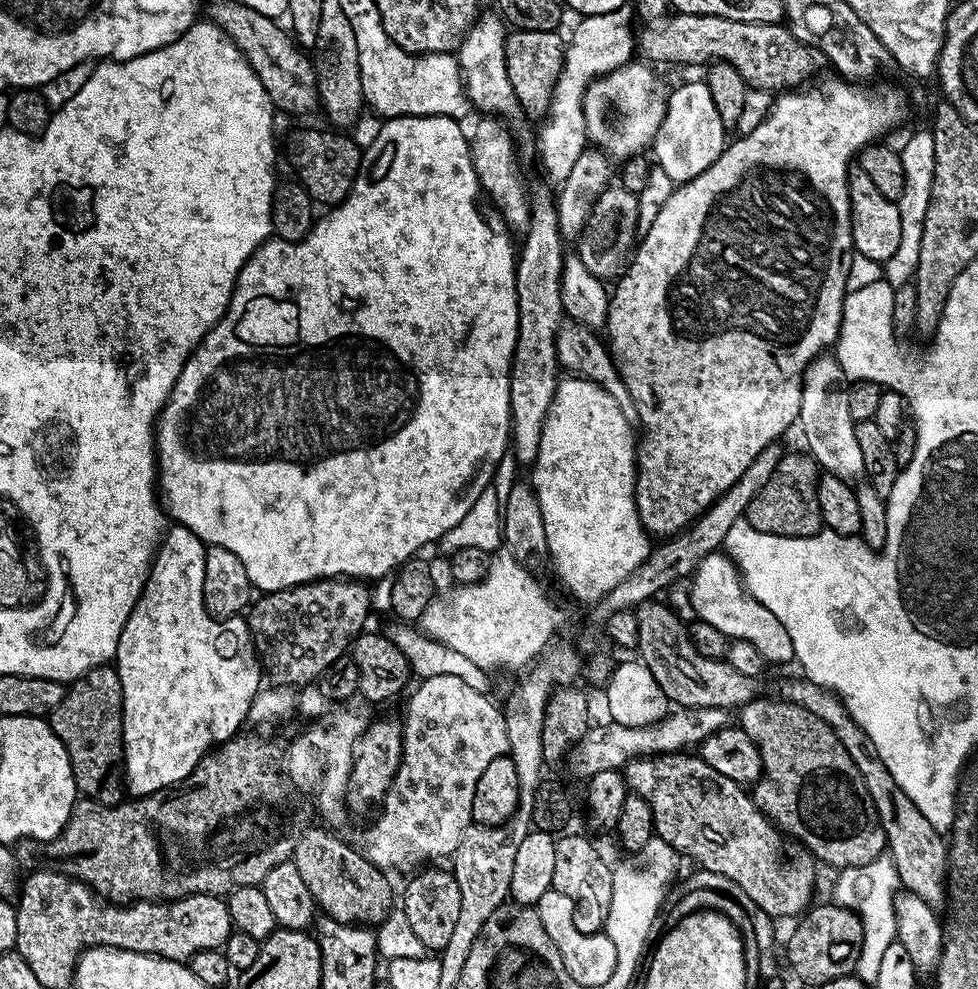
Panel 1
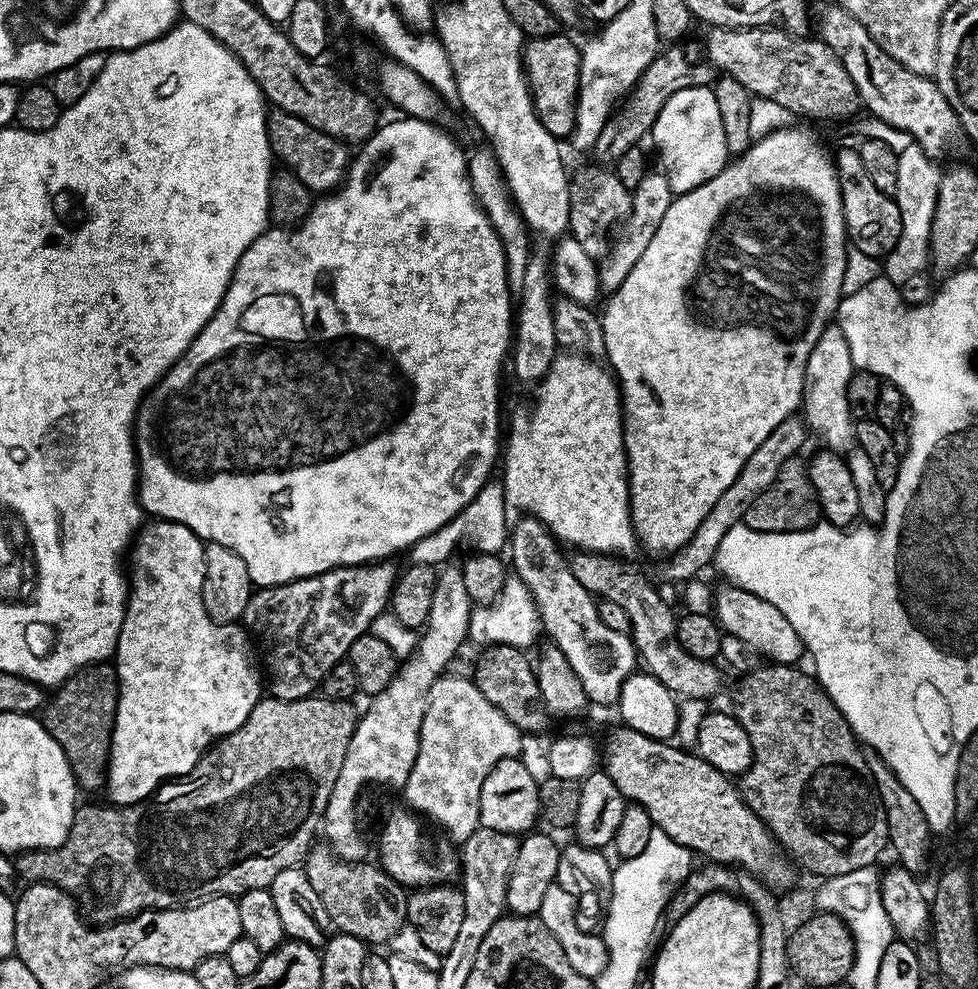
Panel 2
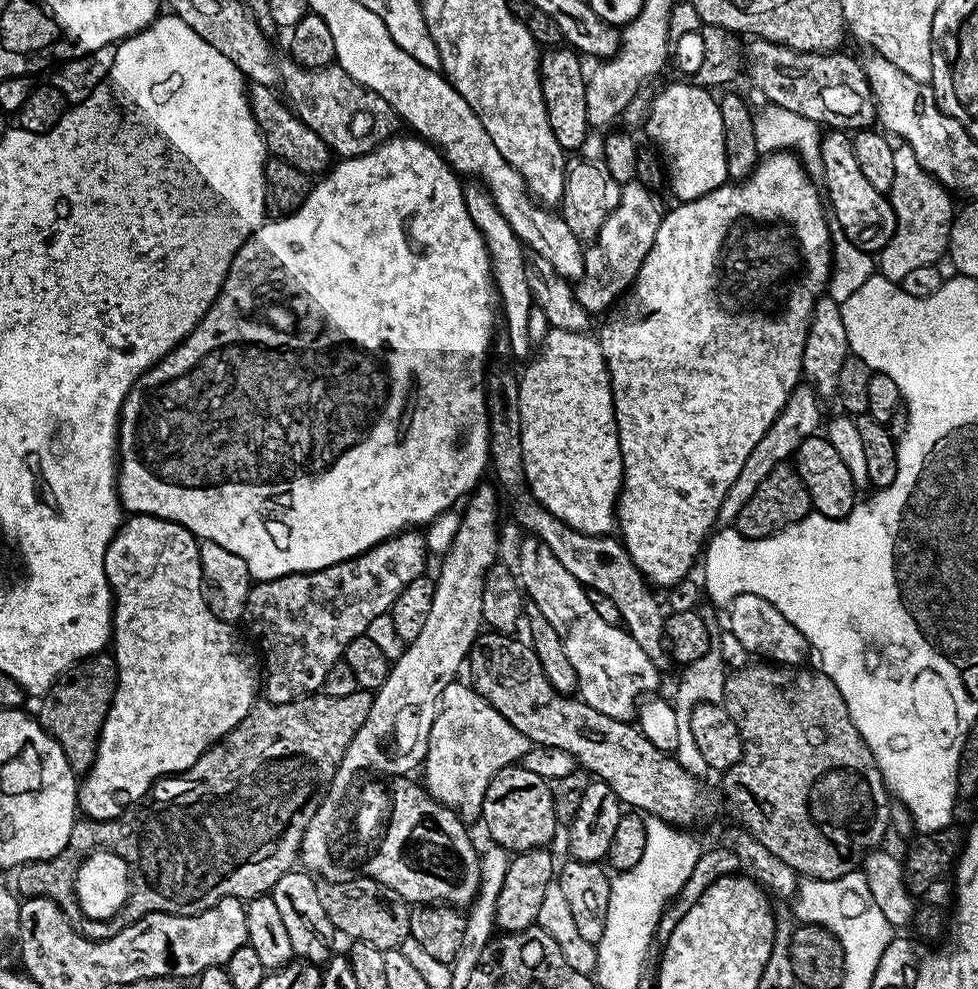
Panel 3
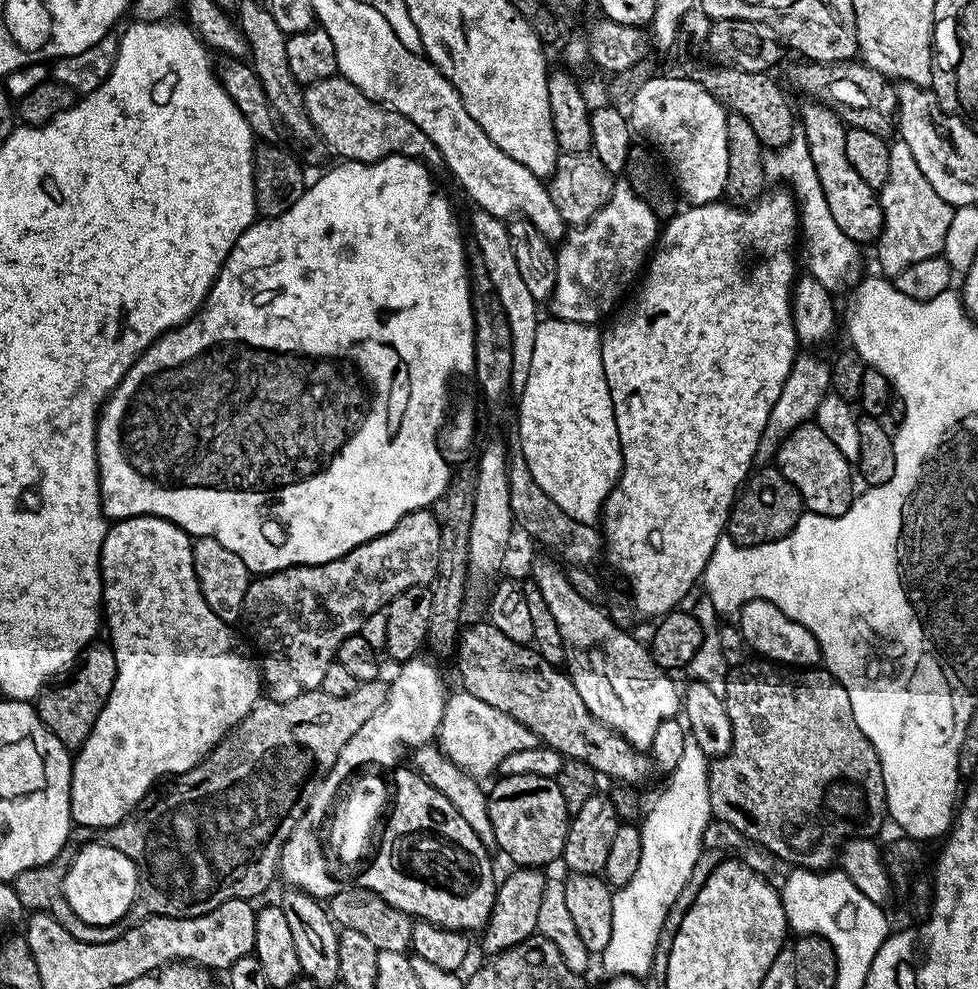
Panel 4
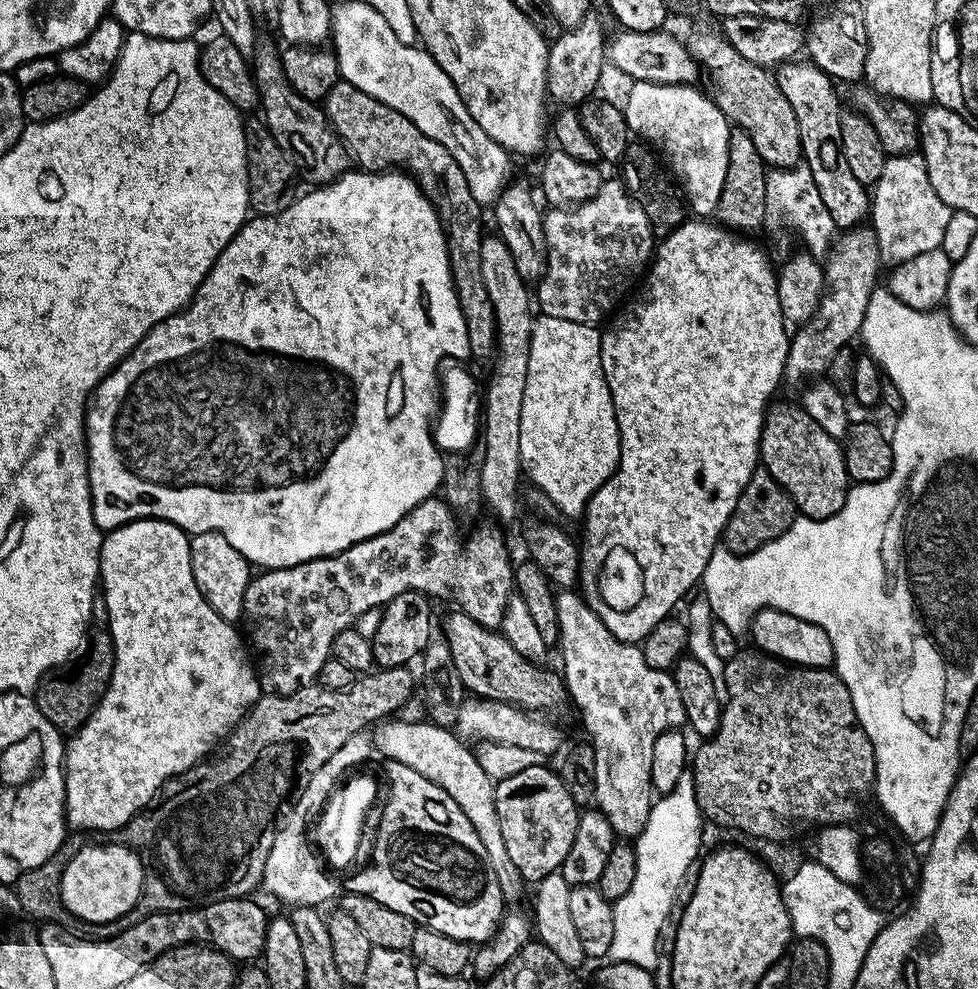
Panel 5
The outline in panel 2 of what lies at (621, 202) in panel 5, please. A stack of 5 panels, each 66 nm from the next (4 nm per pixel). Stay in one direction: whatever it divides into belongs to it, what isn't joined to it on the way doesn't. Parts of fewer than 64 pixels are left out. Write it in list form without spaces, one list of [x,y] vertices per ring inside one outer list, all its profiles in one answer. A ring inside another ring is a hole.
[[[649,172],[644,176],[638,187],[633,189],[632,206],[627,216],[624,218],[611,246],[609,253],[602,259],[597,267],[599,274],[600,289],[603,293],[611,294],[616,292],[622,282],[626,280],[626,275],[630,274],[638,259],[642,258],[643,251],[654,238],[655,231],[658,230],[659,223],[665,217],[666,210],[671,206],[674,193],[669,188],[668,179],[662,172]]]

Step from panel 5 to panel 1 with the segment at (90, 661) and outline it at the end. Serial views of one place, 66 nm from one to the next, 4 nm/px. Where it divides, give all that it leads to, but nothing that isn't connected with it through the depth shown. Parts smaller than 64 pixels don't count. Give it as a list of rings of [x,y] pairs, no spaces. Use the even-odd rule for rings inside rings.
[[[115,667],[92,668],[78,679],[71,681],[67,685],[62,702],[46,719],[70,758],[70,770],[74,774],[77,793],[81,797],[97,800],[99,804],[121,803],[126,796],[126,785],[121,768],[124,758],[124,735],[122,734],[124,699],[122,698],[122,682]]]

